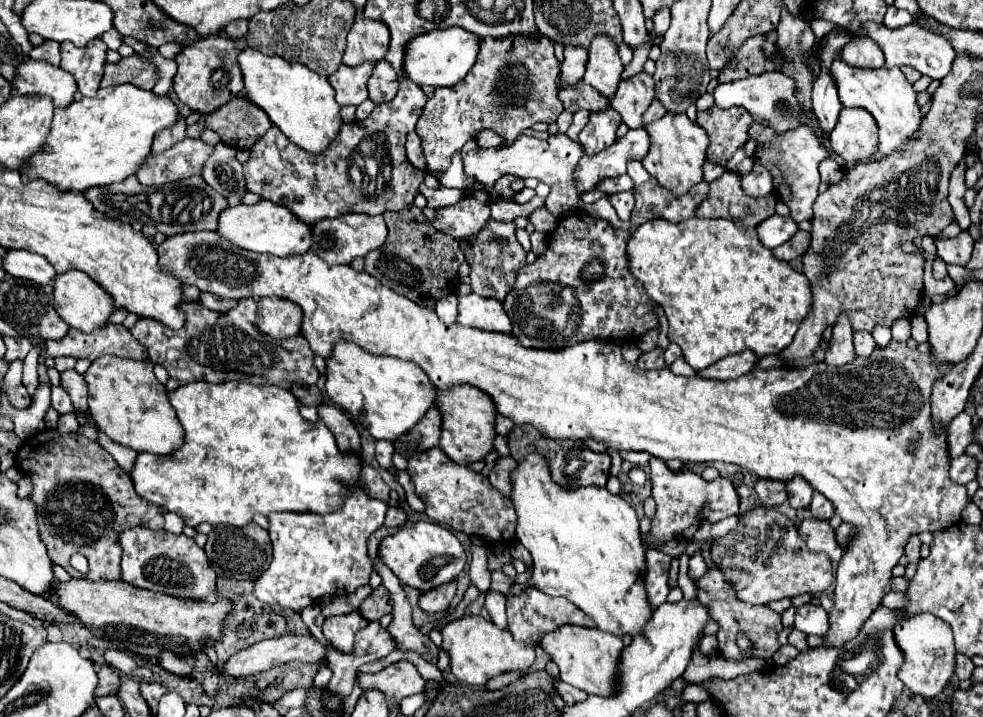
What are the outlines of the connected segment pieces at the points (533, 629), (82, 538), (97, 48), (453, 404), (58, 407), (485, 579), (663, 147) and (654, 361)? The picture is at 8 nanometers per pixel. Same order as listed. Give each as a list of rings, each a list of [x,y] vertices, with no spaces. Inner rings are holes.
[[[492,570],[492,590],[500,590],[502,594],[506,594],[506,614],[508,614],[508,630],[514,634],[514,638],[518,642],[524,642],[528,646],[536,646],[540,636],[564,626],[564,624],[578,624],[578,626],[596,626],[596,622],[592,618],[588,618],[578,606],[572,606],[572,602],[568,602],[566,598],[552,598],[548,594],[540,594],[540,590],[526,590],[524,594],[512,598],[508,594],[508,586],[512,586],[512,578],[508,578],[502,570]]]
[[[46,428],[28,438],[16,454],[16,466],[32,480],[30,500],[36,504],[38,532],[48,556],[60,564],[70,576],[86,580],[118,580],[122,548],[118,536],[124,528],[146,526],[164,528],[160,508],[144,502],[134,490],[128,474],[100,450],[94,440],[82,434],[62,434]],[[80,552],[88,560],[88,574],[80,574],[70,566],[70,556]]]
[[[100,38],[92,40],[84,48],[78,48],[72,42],[62,42],[60,54],[60,68],[74,76],[78,90],[84,96],[94,96],[100,86],[100,78],[106,64],[106,44]]]
[[[468,384],[454,386],[450,390],[436,388],[434,406],[438,408],[442,416],[442,434],[440,434],[440,448],[444,454],[456,462],[456,464],[472,464],[476,460],[482,460],[490,450],[494,436],[492,434],[492,418],[496,416],[496,408],[492,406],[492,400],[482,390],[476,390]]]
[[[52,386],[52,408],[58,412],[58,414],[68,414],[72,412],[72,402],[70,402],[70,396],[66,394],[66,390],[62,386]]]
[[[472,544],[470,546],[470,556],[472,556],[470,572],[468,572],[470,580],[478,588],[478,592],[486,592],[490,588],[490,571],[487,568],[487,548],[485,546],[478,546],[478,544]]]
[[[668,112],[664,118],[646,126],[650,136],[650,150],[644,156],[642,164],[652,178],[658,180],[660,186],[668,188],[674,196],[686,194],[694,184],[702,180],[702,164],[706,162],[708,134],[696,124],[690,122],[686,114]]]
[[[654,348],[652,352],[642,354],[636,360],[636,366],[642,370],[654,370],[654,368],[664,368],[664,350],[662,348]]]

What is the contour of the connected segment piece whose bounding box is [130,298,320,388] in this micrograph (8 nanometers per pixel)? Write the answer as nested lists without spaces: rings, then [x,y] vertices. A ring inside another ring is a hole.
[[[244,298],[230,312],[218,314],[204,308],[200,302],[182,304],[186,312],[186,324],[180,330],[166,330],[164,324],[140,318],[132,326],[132,336],[148,350],[152,364],[166,368],[170,378],[180,384],[188,382],[252,382],[252,384],[274,384],[280,388],[290,388],[292,382],[302,380],[306,384],[316,384],[320,374],[314,368],[314,354],[300,336],[288,340],[274,340],[260,334],[256,328],[256,300]]]

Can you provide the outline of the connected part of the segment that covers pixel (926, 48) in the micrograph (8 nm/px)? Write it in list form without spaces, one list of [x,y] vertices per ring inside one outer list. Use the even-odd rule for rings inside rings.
[[[864,22],[862,24],[862,34],[866,38],[872,38],[882,48],[888,68],[912,66],[914,70],[918,70],[924,76],[930,76],[932,80],[942,80],[950,72],[952,62],[956,58],[956,52],[952,50],[952,46],[948,46],[948,40],[932,34],[930,30],[924,30],[916,22],[912,22],[908,26],[902,26],[902,28],[886,28],[884,24]]]

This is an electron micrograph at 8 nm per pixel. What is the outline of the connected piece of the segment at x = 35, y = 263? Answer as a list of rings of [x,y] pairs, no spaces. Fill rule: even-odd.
[[[6,250],[2,270],[14,278],[34,280],[40,284],[52,284],[52,278],[56,276],[46,258],[40,258],[26,250]]]

